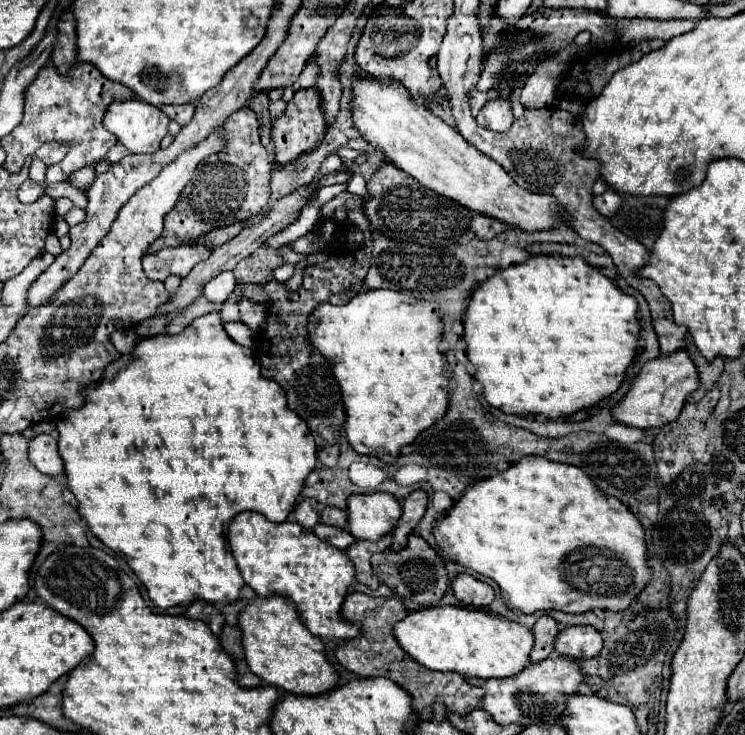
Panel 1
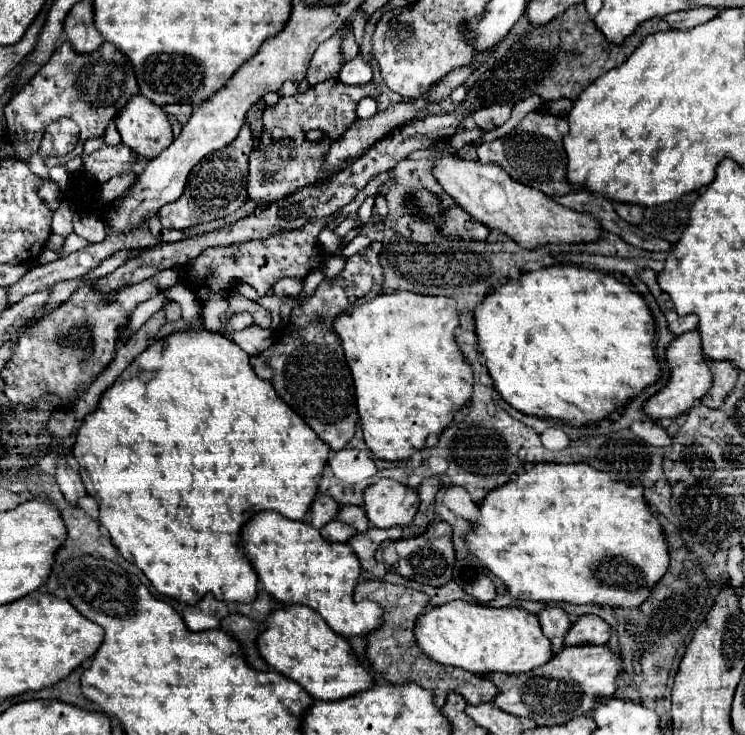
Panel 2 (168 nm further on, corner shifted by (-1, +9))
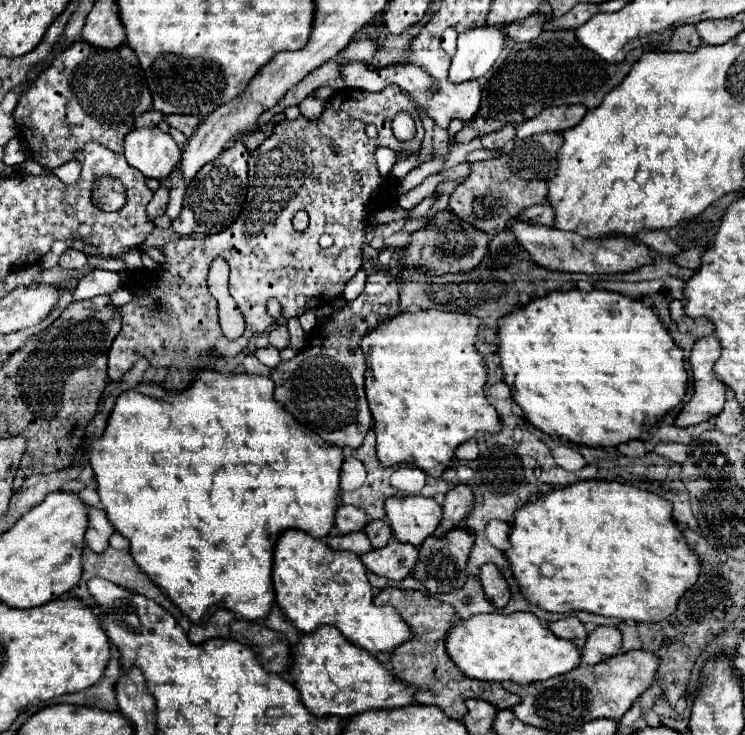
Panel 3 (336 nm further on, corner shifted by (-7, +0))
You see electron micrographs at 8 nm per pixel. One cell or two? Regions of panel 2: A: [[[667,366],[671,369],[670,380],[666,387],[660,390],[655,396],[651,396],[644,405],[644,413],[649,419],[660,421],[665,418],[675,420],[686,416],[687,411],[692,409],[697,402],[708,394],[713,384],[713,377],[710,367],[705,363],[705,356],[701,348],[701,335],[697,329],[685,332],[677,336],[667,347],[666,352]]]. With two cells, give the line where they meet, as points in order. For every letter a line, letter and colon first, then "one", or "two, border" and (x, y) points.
A: one

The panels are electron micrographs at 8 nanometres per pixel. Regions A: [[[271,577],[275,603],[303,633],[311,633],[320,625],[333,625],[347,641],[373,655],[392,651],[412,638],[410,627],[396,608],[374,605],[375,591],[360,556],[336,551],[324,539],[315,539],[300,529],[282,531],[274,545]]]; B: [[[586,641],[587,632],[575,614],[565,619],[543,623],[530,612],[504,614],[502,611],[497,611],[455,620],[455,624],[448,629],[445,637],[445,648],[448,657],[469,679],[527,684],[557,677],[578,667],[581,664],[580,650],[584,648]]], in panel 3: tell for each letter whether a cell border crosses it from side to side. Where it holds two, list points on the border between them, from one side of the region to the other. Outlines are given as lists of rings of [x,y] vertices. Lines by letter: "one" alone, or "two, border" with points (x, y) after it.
A: one
B: two, border (547, 623), (546, 625), (559, 638), (569, 640), (579, 650)

